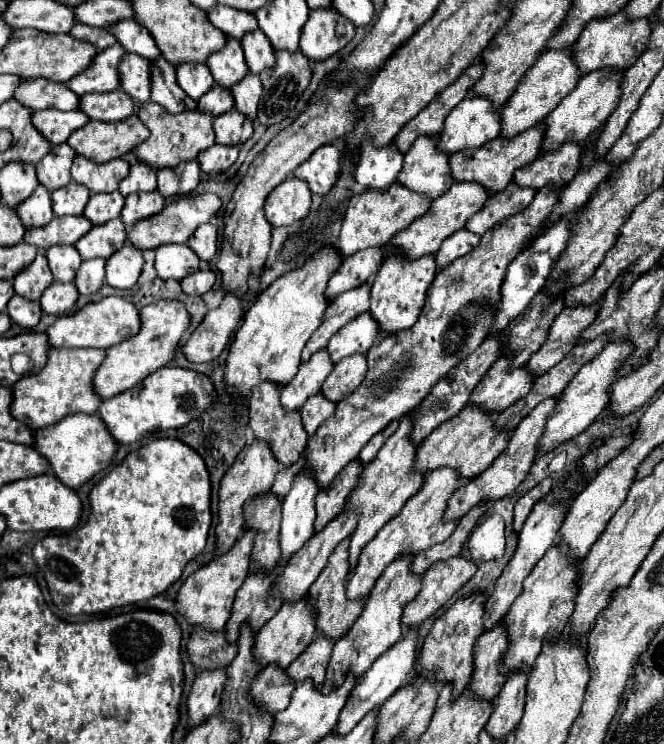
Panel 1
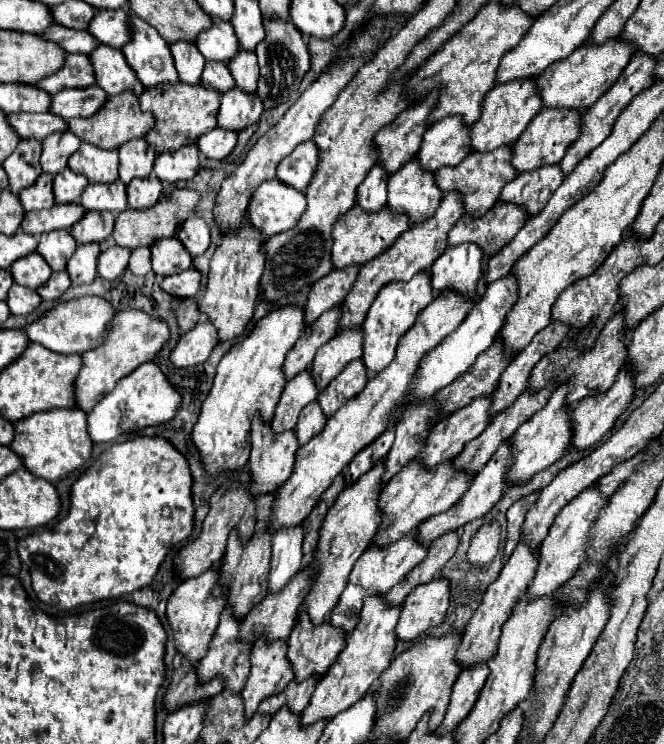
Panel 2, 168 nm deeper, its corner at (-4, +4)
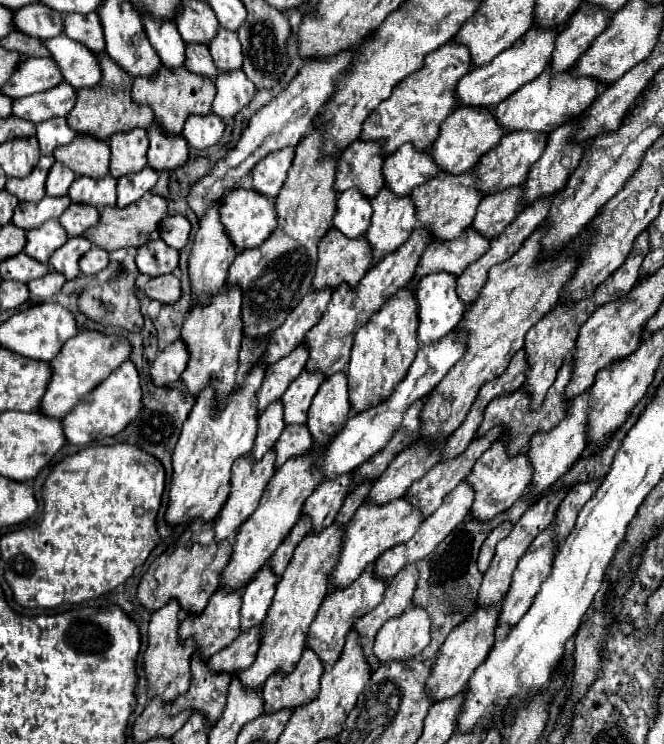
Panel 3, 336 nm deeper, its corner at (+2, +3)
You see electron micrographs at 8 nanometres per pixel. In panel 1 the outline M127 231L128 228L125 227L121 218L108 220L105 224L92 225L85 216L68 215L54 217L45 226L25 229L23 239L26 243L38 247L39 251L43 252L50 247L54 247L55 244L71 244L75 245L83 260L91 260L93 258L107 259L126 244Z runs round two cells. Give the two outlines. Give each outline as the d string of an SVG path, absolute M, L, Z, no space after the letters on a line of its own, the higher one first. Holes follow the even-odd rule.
M85 216L54 217L45 226L25 229L23 239L44 252L55 244L76 245L92 226Z
M121 218L108 220L105 224L93 225L75 247L83 260L107 259L126 244L125 227Z

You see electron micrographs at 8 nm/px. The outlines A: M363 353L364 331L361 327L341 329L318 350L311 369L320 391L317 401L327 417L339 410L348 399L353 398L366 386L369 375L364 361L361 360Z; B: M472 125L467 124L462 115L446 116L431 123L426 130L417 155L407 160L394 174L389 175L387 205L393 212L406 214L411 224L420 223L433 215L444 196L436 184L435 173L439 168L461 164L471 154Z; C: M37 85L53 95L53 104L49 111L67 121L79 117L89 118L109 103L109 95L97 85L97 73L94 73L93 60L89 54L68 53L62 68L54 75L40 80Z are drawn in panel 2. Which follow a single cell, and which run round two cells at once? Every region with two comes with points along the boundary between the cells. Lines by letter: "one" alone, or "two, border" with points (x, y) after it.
A: two, border (360, 359), (358, 357), (352, 359), (320, 392)
B: two, border (416, 155), (422, 167), (435, 172)
C: two, border (97, 85), (69, 88), (58, 91), (53, 95)

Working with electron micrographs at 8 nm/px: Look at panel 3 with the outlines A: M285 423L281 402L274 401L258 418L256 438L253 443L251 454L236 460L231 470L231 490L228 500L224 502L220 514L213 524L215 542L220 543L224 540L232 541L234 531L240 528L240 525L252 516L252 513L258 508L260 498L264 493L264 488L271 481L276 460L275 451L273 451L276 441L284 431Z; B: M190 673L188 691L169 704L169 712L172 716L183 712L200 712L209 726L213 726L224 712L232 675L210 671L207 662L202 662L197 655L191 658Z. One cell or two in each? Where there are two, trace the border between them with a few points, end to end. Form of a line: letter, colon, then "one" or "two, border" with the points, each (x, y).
A: two, border (272, 450), (268, 450), (258, 460), (254, 460), (251, 454)
B: one

